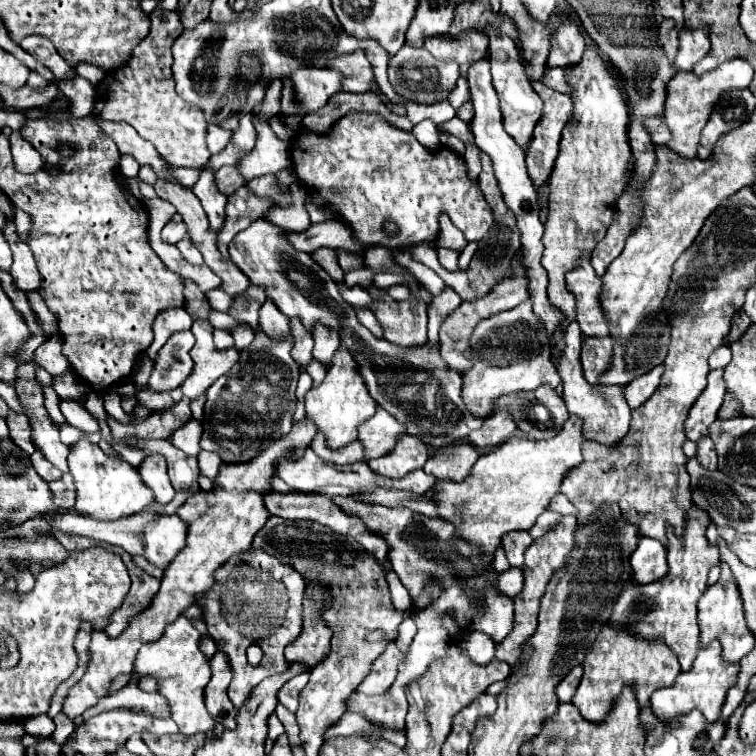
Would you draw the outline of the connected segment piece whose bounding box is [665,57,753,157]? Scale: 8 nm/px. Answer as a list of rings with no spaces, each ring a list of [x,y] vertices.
[[[731,59],[717,69],[697,77],[693,71],[679,71],[669,83],[667,83],[667,101],[665,101],[665,123],[671,129],[673,139],[669,141],[669,149],[679,153],[681,157],[697,157],[697,145],[701,139],[701,129],[709,121],[709,113],[713,111],[713,105],[717,99],[729,91],[729,89],[745,89],[749,87],[753,79],[753,67],[747,59]]]

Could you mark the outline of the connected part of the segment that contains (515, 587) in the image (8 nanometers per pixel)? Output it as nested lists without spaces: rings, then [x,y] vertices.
[[[511,567],[505,573],[501,573],[497,579],[497,587],[503,589],[503,593],[509,597],[517,597],[517,593],[521,593],[521,585],[523,585],[523,569],[521,567]]]

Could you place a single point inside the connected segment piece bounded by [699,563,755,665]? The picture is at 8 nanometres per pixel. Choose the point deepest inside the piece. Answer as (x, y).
(721, 618)

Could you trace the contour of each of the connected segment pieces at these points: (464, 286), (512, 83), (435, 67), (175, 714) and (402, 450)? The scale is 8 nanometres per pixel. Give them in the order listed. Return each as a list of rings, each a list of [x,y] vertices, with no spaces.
[[[481,152],[481,163],[483,163],[483,169],[481,169],[481,175],[479,175],[479,185],[481,185],[481,191],[485,195],[485,201],[491,205],[493,213],[495,213],[495,225],[493,229],[479,241],[479,247],[469,263],[469,267],[465,271],[459,271],[459,273],[449,273],[441,267],[439,271],[439,277],[455,289],[455,293],[467,301],[467,297],[483,297],[501,277],[505,277],[509,273],[509,261],[513,259],[513,253],[519,249],[521,245],[521,233],[517,229],[517,219],[513,217],[513,211],[505,205],[505,201],[501,201],[501,191],[497,189],[497,179],[493,177],[493,161],[489,161],[489,155]]]
[[[521,57],[513,59],[503,59],[503,61],[491,61],[491,75],[493,75],[493,87],[497,89],[499,101],[501,101],[501,113],[503,113],[503,123],[505,131],[525,149],[527,141],[531,139],[533,127],[541,119],[541,97],[537,97],[531,79],[525,73],[525,63]]]
[[[403,45],[395,57],[391,57],[389,63],[389,81],[395,87],[395,91],[407,99],[413,99],[417,103],[433,105],[439,101],[445,101],[447,95],[455,89],[455,81],[459,79],[459,63],[457,61],[437,61],[437,57],[429,55],[425,47],[413,49],[409,45]]]
[[[181,615],[175,623],[171,623],[165,629],[165,635],[157,643],[143,645],[135,659],[137,673],[157,677],[159,693],[169,699],[171,719],[179,725],[179,731],[183,735],[195,735],[199,731],[207,733],[215,725],[203,701],[203,689],[211,679],[211,665],[209,665],[209,657],[201,651],[201,645],[199,645],[201,637],[203,635],[195,629],[191,619]]]
[[[401,435],[393,453],[387,453],[385,457],[367,461],[367,465],[377,475],[391,477],[391,479],[401,479],[407,473],[411,473],[415,469],[421,469],[427,459],[429,459],[429,449],[419,437]]]

